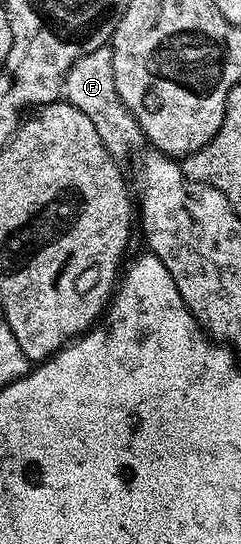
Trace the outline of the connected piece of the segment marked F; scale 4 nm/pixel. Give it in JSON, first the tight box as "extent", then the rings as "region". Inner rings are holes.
{"extent":[63,45,146,161],"region":[[[106,45],[97,51],[81,55],[71,65],[71,69],[65,75],[63,88],[64,102],[75,105],[79,113],[83,113],[95,125],[95,133],[99,133],[99,141],[111,153],[111,157],[118,161],[136,156],[142,150],[146,137],[141,132],[141,126],[136,117],[123,105],[119,97],[119,89],[115,89],[115,65],[113,64],[113,48]]]}

